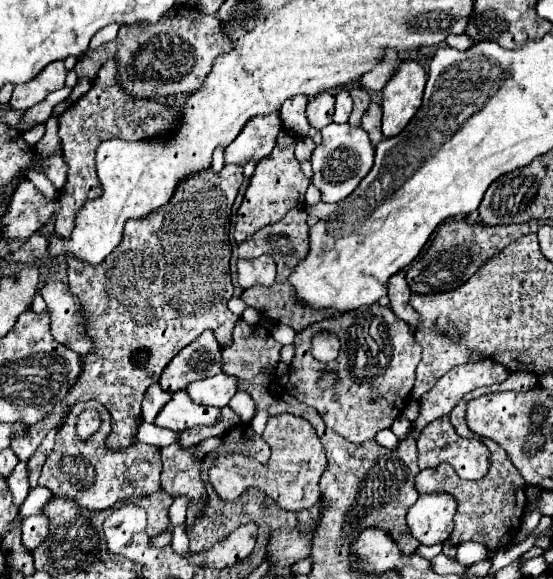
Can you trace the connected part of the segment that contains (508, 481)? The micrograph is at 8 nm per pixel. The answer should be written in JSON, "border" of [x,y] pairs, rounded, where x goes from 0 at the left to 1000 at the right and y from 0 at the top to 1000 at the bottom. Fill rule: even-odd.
{"border":[[[872,760],[872,763],[890,781],[886,815],[872,829],[857,829],[857,832],[832,829],[814,801],[796,801],[788,808],[763,812],[752,822],[752,846],[759,850],[759,836],[788,836],[792,850],[810,850],[825,860],[828,877],[825,877],[825,891],[821,891],[825,908],[814,926],[817,940],[828,943],[835,936],[857,933],[857,936],[875,940],[879,946],[901,950],[901,946],[922,940],[926,929],[937,922],[955,864],[951,864],[951,850],[948,850],[948,829],[944,829],[940,815],[933,812],[933,805],[915,788],[915,781],[904,770],[897,770],[890,760]],[[929,839],[944,839],[944,846],[926,846]],[[868,843],[879,843],[879,846],[868,846]]]}

